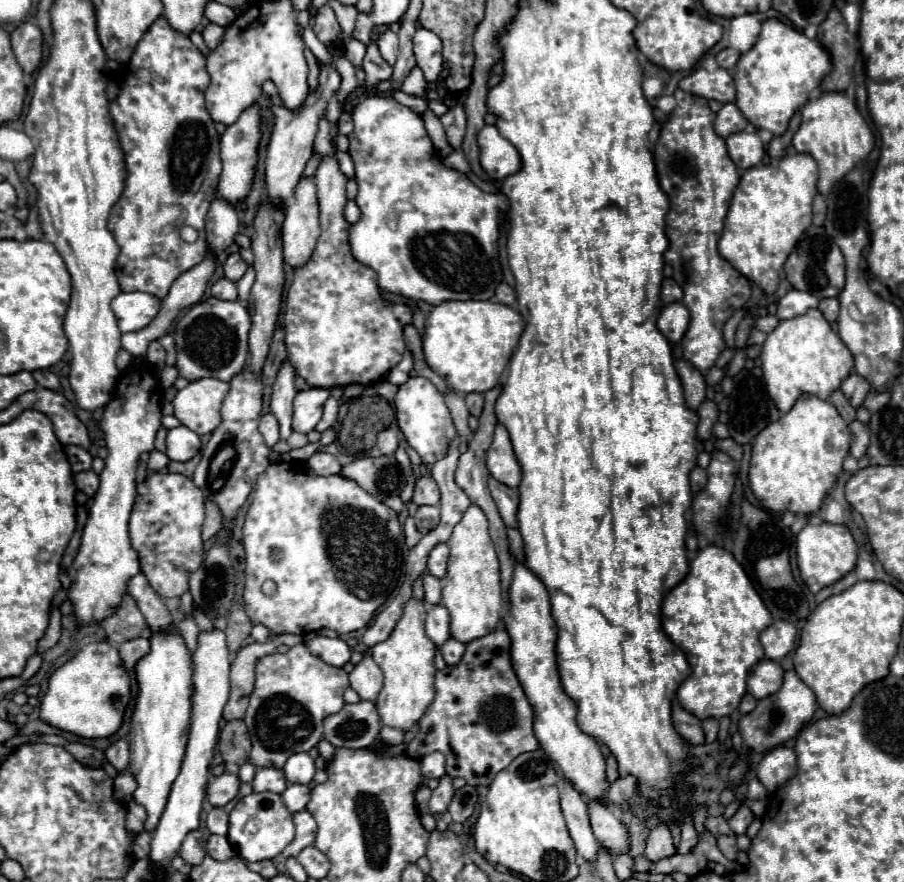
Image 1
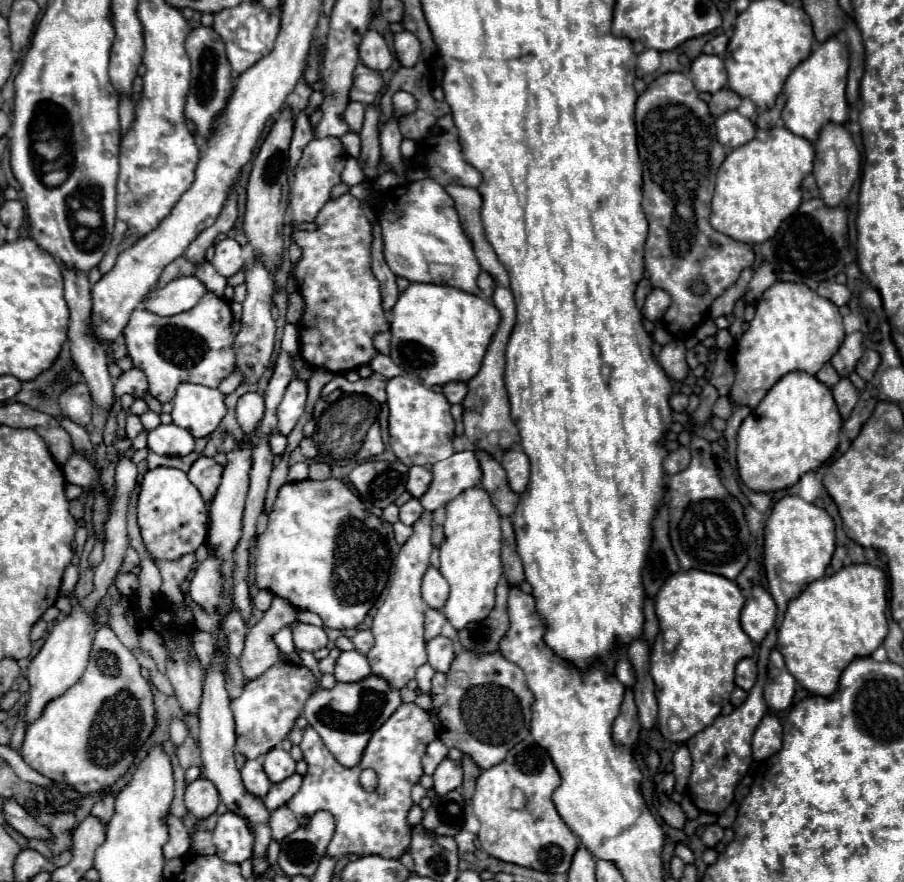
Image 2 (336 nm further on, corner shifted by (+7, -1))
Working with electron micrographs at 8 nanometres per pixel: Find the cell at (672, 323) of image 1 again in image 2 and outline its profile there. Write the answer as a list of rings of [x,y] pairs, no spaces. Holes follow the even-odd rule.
[[[654,288],[654,290],[646,296],[646,304],[644,304],[644,308],[642,308],[642,314],[644,314],[644,318],[648,318],[650,322],[658,322],[658,320],[664,316],[664,312],[668,310],[668,306],[670,306],[670,296],[668,296],[668,292],[664,292],[664,290],[660,290],[660,288]]]

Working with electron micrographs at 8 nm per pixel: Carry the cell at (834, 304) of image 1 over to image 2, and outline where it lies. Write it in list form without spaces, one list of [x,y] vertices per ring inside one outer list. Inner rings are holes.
[[[822,280],[818,286],[818,294],[832,300],[836,306],[844,306],[850,300],[850,290],[834,280]]]

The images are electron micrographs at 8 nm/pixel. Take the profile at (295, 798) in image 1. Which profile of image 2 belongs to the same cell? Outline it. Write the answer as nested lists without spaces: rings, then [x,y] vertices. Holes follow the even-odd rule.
[[[292,774],[286,780],[282,780],[278,784],[272,784],[270,792],[264,798],[264,806],[270,812],[276,810],[276,808],[280,808],[280,806],[284,806],[300,790],[300,784],[302,784],[302,776],[300,774]]]

